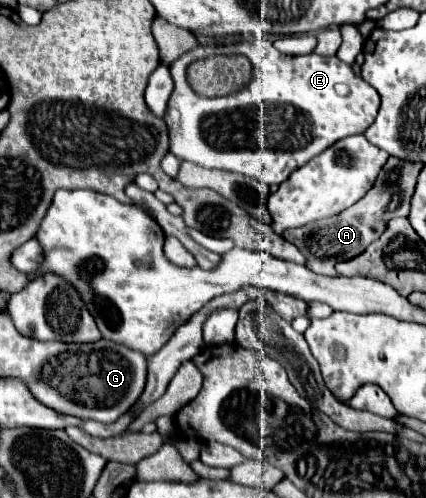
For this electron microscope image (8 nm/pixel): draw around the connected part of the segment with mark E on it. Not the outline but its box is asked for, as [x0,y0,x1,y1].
[167,39,379,193]

